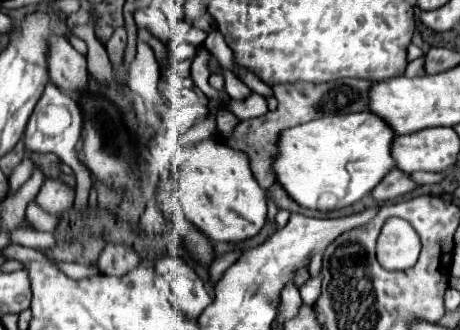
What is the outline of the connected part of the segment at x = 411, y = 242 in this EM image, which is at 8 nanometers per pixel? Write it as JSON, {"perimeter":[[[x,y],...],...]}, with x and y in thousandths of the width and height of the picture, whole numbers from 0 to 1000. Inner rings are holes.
{"perimeter":[[[843,664],[826,700],[817,779],[835,815],[874,821],[891,815],[909,791],[913,724],[900,706],[896,682],[878,664]]]}

